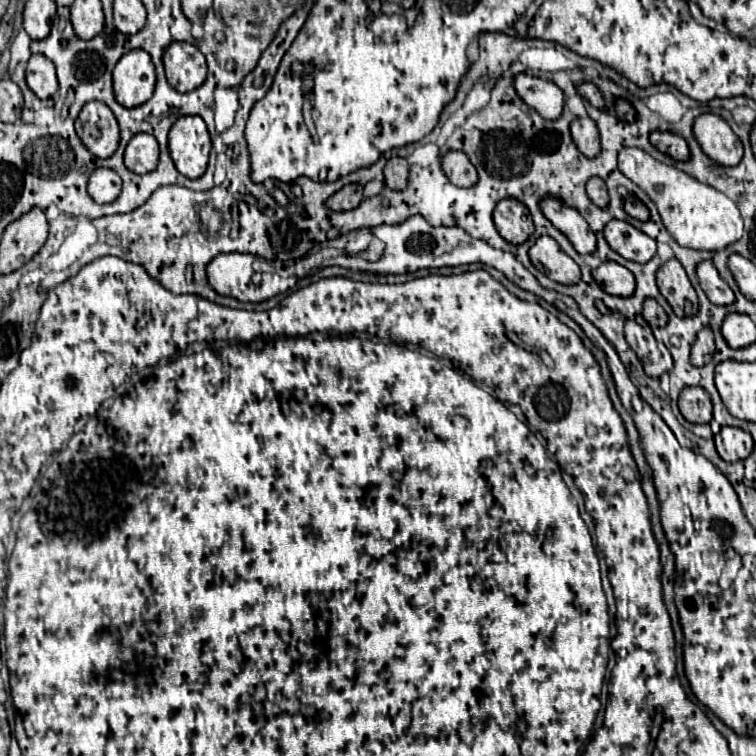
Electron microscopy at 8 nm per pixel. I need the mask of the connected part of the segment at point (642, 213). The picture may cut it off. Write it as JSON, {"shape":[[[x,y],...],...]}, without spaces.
{"shape":[[[629,195],[629,197],[625,199],[625,211],[627,211],[631,217],[639,219],[639,221],[647,221],[647,219],[649,219],[649,209],[647,209],[647,207],[643,205],[643,201],[637,199],[635,195]]]}

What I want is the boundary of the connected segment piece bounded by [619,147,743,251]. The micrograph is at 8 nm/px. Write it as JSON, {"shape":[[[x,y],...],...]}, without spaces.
{"shape":[[[637,147],[621,149],[619,169],[625,177],[629,177],[651,197],[651,201],[657,205],[663,225],[681,247],[721,251],[743,235],[743,219],[735,201],[731,201],[725,193],[717,191],[715,187],[695,181],[695,177],[671,165],[663,165],[655,161],[649,153]]]}

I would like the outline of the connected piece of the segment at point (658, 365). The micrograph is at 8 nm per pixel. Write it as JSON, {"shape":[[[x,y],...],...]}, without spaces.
{"shape":[[[631,319],[625,321],[625,339],[627,339],[629,347],[637,353],[637,357],[643,363],[643,369],[649,377],[661,377],[663,373],[673,369],[671,353],[665,351],[665,357],[663,357],[653,333],[643,329],[641,325],[637,325]]]}

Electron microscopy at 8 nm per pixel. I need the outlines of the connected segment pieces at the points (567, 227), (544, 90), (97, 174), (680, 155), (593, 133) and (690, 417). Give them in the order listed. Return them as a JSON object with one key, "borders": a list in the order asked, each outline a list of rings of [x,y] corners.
{"borders":[[[[545,197],[539,201],[539,209],[571,241],[577,253],[587,255],[595,251],[595,235],[577,209],[565,205],[559,197]]],[[[519,73],[515,75],[513,85],[519,97],[529,107],[533,107],[543,119],[557,119],[561,115],[563,91],[555,83],[527,73]]],[[[95,169],[89,177],[87,191],[97,203],[111,203],[121,193],[121,177],[113,169]]],[[[653,131],[649,135],[649,141],[651,141],[651,145],[655,145],[659,151],[667,153],[673,159],[685,161],[689,157],[689,147],[687,147],[685,139],[679,137],[677,133],[671,133],[671,131]]],[[[577,117],[571,123],[571,135],[573,135],[573,141],[575,141],[577,149],[585,157],[595,157],[601,151],[599,131],[597,131],[597,125],[591,117]]],[[[685,387],[679,395],[679,411],[689,423],[709,423],[713,419],[709,393],[703,387]]]]}

